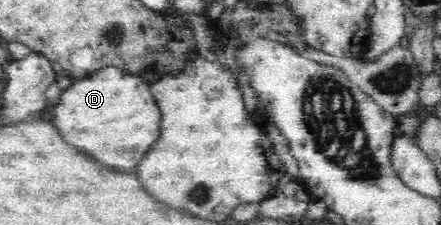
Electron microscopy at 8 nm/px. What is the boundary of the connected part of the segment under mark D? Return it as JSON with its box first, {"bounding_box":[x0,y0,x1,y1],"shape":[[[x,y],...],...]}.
{"bounding_box":[54,66,162,173],"shape":[[[113,66],[100,69],[90,79],[74,81],[69,88],[63,90],[54,109],[54,125],[58,127],[58,131],[70,145],[82,149],[96,161],[120,173],[128,173],[132,169],[137,169],[146,154],[160,141],[158,137],[162,137],[161,111],[151,92],[150,82],[146,82],[137,74],[125,73],[122,69]]]}

